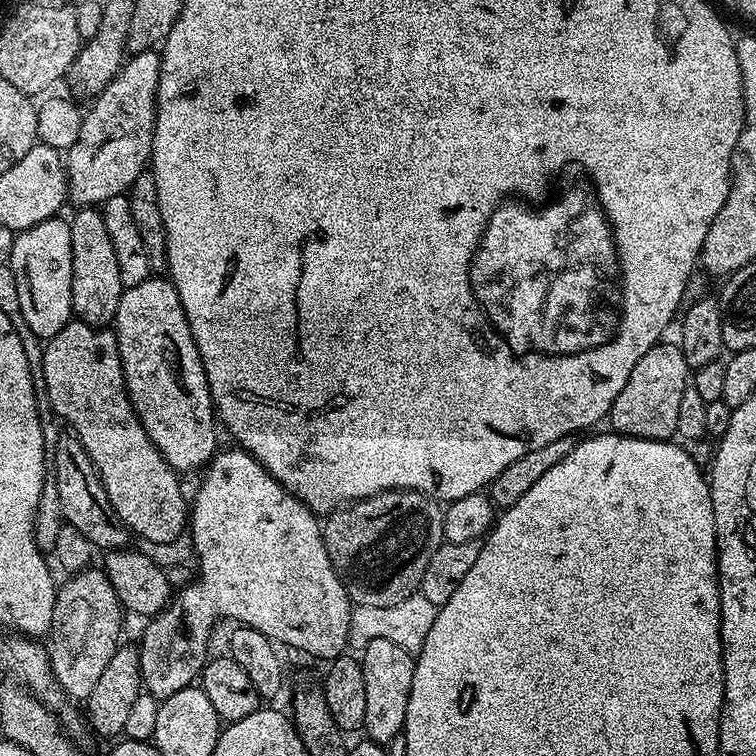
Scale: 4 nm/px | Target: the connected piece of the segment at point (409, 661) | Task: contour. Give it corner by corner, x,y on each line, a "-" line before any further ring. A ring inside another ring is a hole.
385,638
371,641
362,651
364,677
366,678
366,722
363,731
375,744
391,745
391,740
401,735
406,722
406,702
410,702
410,686
414,678
413,653

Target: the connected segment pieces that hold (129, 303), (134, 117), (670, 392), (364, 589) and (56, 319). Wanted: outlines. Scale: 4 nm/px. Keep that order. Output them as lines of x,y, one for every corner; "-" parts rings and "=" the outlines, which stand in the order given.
150,278
146,282
138,282
138,286
130,286
125,288
124,293
120,296
118,302
118,310
114,321
114,331
116,333
116,341
118,342
118,354
122,362
122,370
124,371
124,388
128,391
130,402
134,406
136,416
142,422
142,426
146,430
146,434
150,438
150,442
154,442
154,446
162,454
162,458
168,465
174,469
177,474
185,474
184,472
192,472
203,469
208,461
216,455
218,445
216,445
216,428
218,429
218,417
212,406
212,395
208,389
206,382
206,370
202,366
202,358
198,354
198,346
194,342
194,338
190,334
190,326
186,314
182,310
182,302
178,298
178,290
167,278
=
159,51
129,55
120,68
120,73
91,101
92,109
83,113
84,121
78,130
77,140
66,150
66,171
73,205
103,206
110,198
125,195
133,182
149,167
152,159
152,131
156,121
159,77
=
661,342
646,350
610,410
611,431
647,440
672,440
678,426
682,394
690,386
690,369
679,343
=
397,488
394,492
379,492
365,500
353,500
343,508
337,508
323,521
322,535
326,554
330,554
330,562
353,605
395,606
419,593
422,574
426,574
426,566
430,566
434,550
445,543
444,508
431,496
=
60,219
38,222
38,226
17,232
7,263
14,274
14,282
18,282
18,303
22,306
22,318
26,318
26,326
30,326
30,330
34,330
34,334
44,342
58,334
58,330
66,327
74,316
70,226
67,219

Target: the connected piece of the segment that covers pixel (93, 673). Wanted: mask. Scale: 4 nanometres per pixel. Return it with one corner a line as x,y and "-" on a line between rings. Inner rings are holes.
89,566
83,572
69,575
65,584
61,583
56,590
52,626
46,636
48,661
56,679
56,685
61,688
69,701
87,702
98,677
106,671
110,658
114,658
116,649
121,647
120,640
120,599
114,594
114,586
110,586
110,578
99,567

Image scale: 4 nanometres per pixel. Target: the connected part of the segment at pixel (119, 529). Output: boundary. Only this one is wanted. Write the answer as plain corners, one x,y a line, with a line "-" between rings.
60,434
56,438
56,453
54,462
50,466
51,475
56,478
60,512
65,521
74,530
86,534
86,538
97,549
115,550
123,548
129,543
130,533
122,518
114,514
110,506
110,498
106,498
106,490
102,486
100,476
96,472
94,462
90,462
90,454
78,443
71,434

